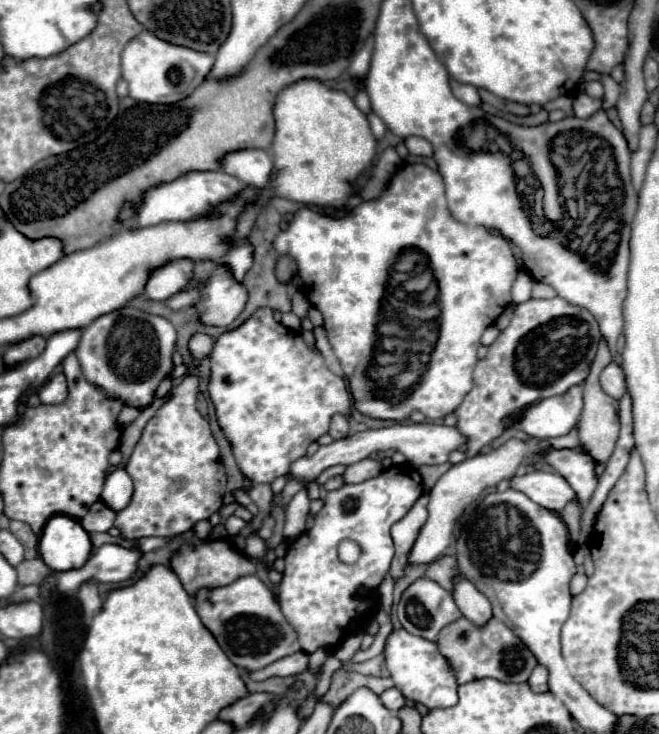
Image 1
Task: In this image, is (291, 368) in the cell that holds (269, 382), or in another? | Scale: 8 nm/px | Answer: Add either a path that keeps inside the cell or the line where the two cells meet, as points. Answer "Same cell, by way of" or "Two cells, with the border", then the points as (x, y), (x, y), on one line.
Same cell, by way of (284, 375)

